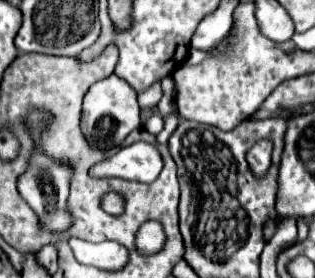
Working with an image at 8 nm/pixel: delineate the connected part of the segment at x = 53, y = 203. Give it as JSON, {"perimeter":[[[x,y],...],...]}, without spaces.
{"perimeter":[[[43,154],[33,156],[33,164],[31,168],[19,178],[19,194],[27,200],[27,204],[33,208],[33,212],[37,212],[41,224],[49,230],[67,230],[69,224],[73,222],[71,216],[67,214],[67,196],[69,196],[69,178],[71,172],[65,166],[55,166],[55,162]]]}

